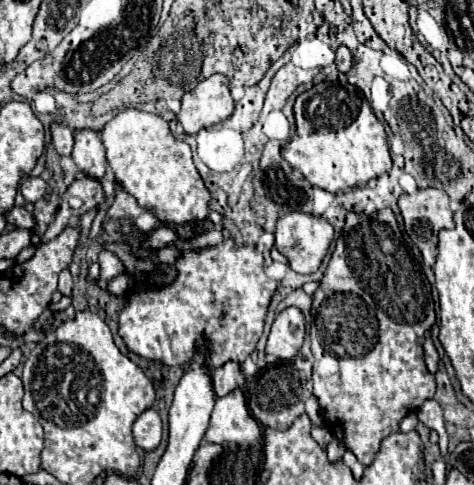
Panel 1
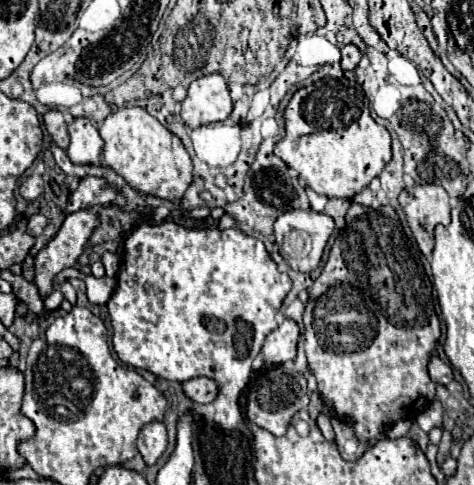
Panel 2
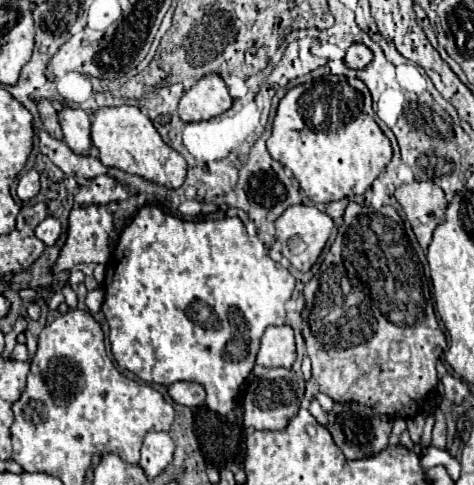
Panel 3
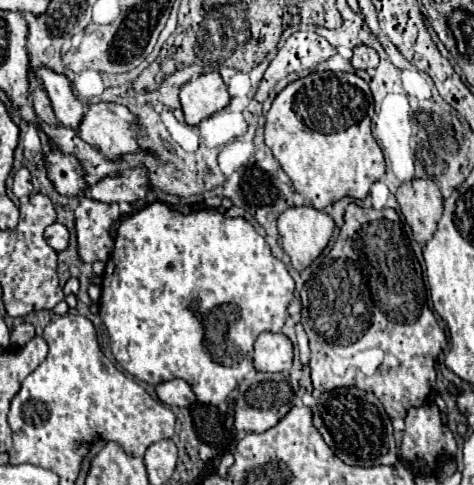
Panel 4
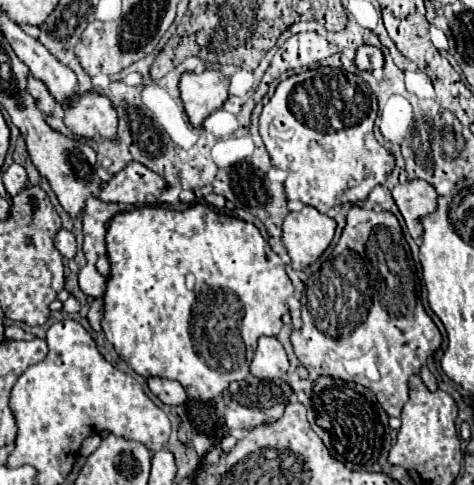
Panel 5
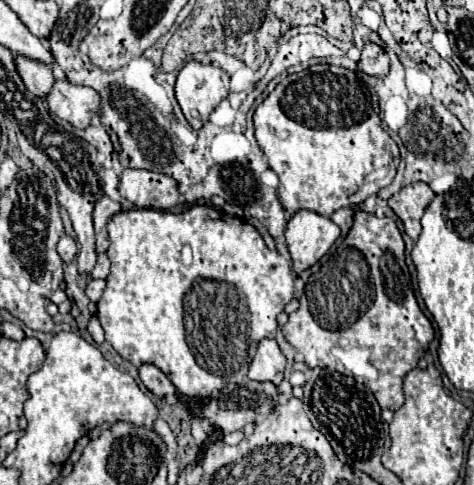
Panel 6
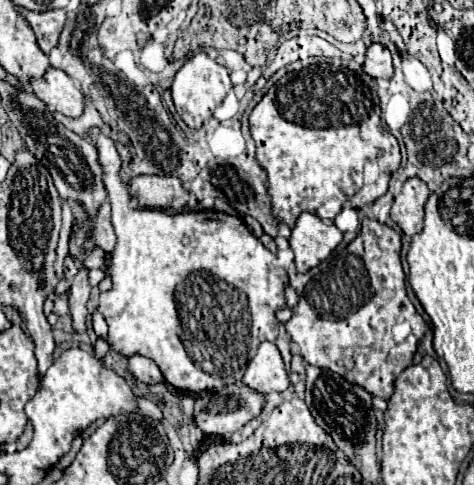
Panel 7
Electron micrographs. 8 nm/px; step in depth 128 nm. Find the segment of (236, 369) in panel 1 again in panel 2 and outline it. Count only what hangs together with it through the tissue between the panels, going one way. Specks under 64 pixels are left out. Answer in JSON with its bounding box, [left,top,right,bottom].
[184,376,218,404]

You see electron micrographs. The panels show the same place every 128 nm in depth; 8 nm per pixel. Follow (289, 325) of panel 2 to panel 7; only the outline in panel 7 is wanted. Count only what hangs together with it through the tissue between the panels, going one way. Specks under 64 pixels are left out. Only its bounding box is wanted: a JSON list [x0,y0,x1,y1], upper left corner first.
[242,342,290,394]

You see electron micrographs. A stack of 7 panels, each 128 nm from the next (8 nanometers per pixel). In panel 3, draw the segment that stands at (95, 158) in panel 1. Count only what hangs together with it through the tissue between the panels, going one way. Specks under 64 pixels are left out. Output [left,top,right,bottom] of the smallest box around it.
[60,106,92,156]

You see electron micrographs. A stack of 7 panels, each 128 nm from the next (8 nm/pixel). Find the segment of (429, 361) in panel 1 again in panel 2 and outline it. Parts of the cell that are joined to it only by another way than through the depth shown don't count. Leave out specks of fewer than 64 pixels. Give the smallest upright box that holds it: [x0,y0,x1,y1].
[428,354,452,386]

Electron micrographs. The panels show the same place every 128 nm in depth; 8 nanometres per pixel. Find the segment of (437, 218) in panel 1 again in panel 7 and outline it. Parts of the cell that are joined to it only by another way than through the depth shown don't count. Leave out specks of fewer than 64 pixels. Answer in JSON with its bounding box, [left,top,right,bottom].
[390,178,430,236]

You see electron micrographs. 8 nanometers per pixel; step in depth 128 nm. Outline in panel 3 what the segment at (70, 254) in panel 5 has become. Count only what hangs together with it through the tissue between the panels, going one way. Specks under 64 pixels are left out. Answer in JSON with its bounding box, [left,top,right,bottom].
[34,216,60,246]

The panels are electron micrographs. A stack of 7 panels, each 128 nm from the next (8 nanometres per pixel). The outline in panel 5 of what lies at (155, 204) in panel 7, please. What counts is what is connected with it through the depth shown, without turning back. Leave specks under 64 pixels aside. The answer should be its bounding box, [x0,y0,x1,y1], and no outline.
[98,162,166,206]

